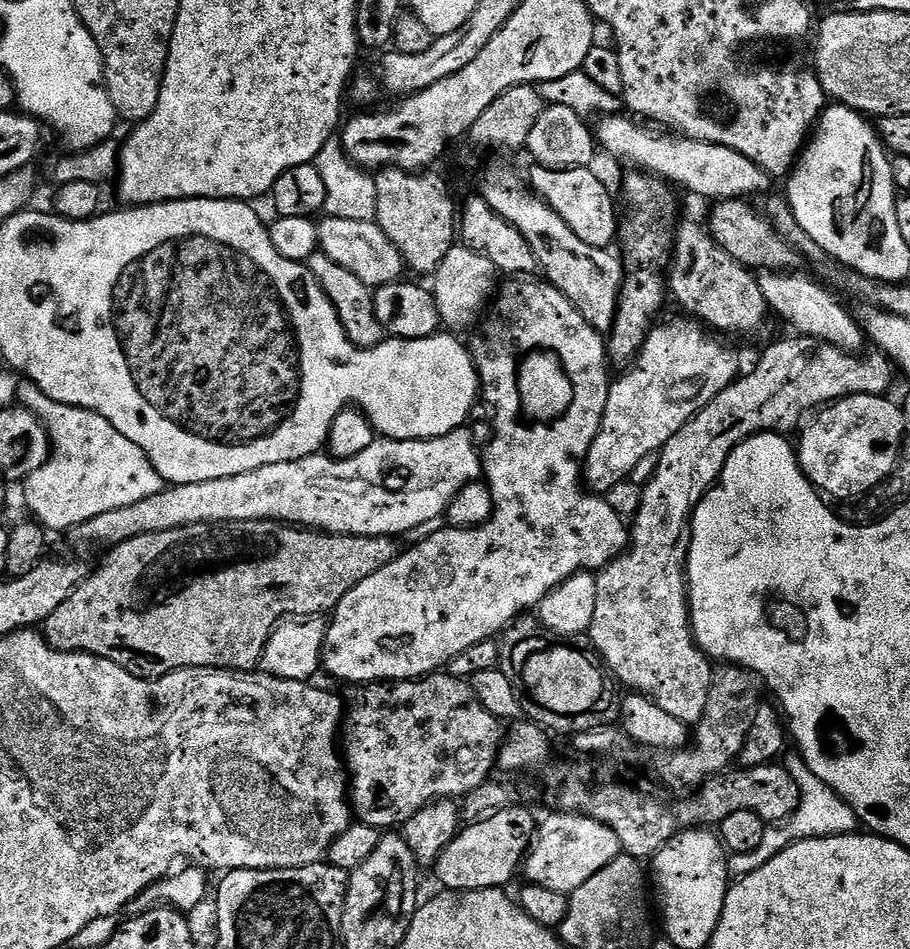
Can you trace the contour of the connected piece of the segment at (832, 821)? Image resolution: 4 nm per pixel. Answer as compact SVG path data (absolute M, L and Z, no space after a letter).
M793 754L789 760L786 760L786 767L794 778L794 782L798 782L800 791L798 810L789 820L783 821L779 826L769 826L766 830L766 838L762 838L762 846L758 846L758 850L750 850L750 854L727 857L728 871L733 877L739 878L758 870L758 866L766 866L766 862L770 862L770 858L774 858L783 848L790 847L797 840L847 836L857 831L858 821L852 807L837 792L830 790L830 786L826 786L826 782L822 782L813 774L803 756Z

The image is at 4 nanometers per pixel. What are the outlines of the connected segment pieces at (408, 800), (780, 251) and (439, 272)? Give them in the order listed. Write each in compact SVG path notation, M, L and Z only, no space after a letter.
M441 670L438 672L433 672L431 676L422 676L419 680L386 680L383 682L377 682L375 684L366 684L355 689L356 697L353 698L350 711L346 716L346 723L342 728L342 756L346 761L346 771L350 777L350 803L354 809L355 815L358 817L359 823L369 824L375 828L381 830L396 830L401 826L408 823L410 818L414 818L414 814L418 814L420 810L427 807L428 804L433 803L437 800L456 800L457 798L463 798L471 794L474 790L478 790L478 786L489 783L492 771L497 771L498 761L500 759L500 749L506 740L506 732L502 727L502 722L494 714L490 714L490 710L486 710L486 706L482 706L482 702L478 702L478 694L474 694L471 683L467 679L461 678L459 676L450 676L447 671Z
M747 199L721 200L712 212L710 234L745 268L764 272L787 272L795 269L798 253L773 226L759 207L751 208Z
M455 244L436 268L432 279L432 293L443 327L451 333L461 334L471 331L481 321L495 293L498 273L494 264L481 252L472 251L463 244Z

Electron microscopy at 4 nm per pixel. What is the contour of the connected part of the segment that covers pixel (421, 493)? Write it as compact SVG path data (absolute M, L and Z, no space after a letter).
M467 427L456 428L445 436L436 436L432 440L389 440L378 438L362 454L354 454L349 460L334 460L331 455L317 454L307 456L294 462L278 462L270 466L262 466L258 470L250 470L246 474L234 474L230 478L218 478L210 482L194 482L193 484L174 484L166 486L158 494L150 498L142 498L142 502L134 502L134 506L122 506L122 510L109 510L107 514L98 514L98 518L90 518L90 522L80 524L74 529L74 537L80 544L93 544L96 548L107 550L116 547L117 544L126 542L130 538L138 538L142 534L161 532L162 530L174 530L185 528L191 524L225 524L226 522L238 522L239 520L279 520L281 524L295 524L301 528L315 528L321 532L332 532L336 536L391 536L393 538L403 537L414 526L422 526L422 522L430 522L430 518L438 518L445 515L452 499L467 484L479 481L482 476L482 452L472 441Z

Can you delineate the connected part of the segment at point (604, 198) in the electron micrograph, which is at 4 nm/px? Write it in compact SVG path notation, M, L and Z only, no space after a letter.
M533 167L532 176L530 175L530 184L539 195L551 204L556 213L560 215L572 230L574 234L578 234L578 238L582 238L582 242L586 242L595 248L611 249L612 239L617 239L618 228L616 232L616 204L612 201L612 196L608 193L608 188L592 173L591 167L586 168L567 168L566 170L558 170L557 168L541 168Z

